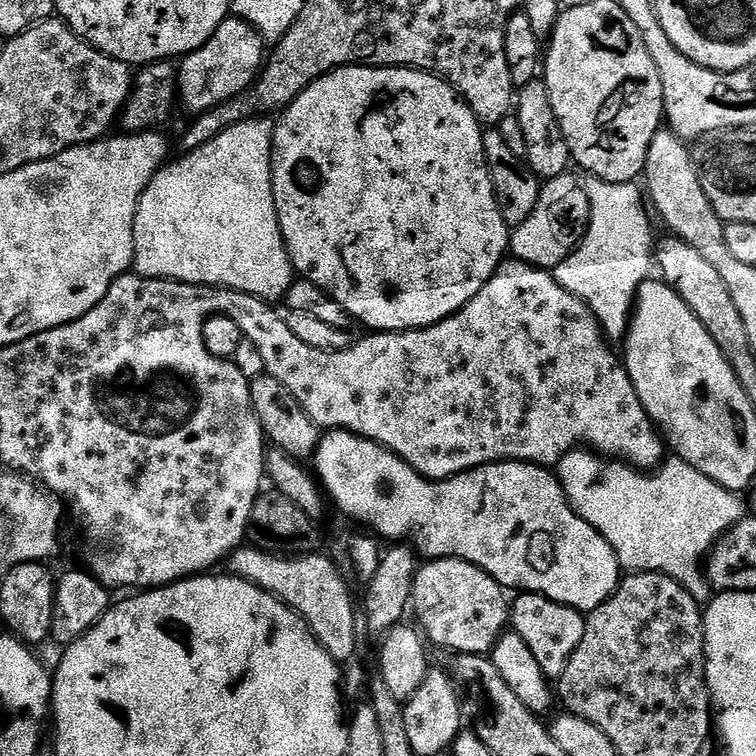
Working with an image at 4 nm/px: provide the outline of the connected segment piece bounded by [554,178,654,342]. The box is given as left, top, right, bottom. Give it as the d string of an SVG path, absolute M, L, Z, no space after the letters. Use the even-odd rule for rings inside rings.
M589 179L586 189L592 216L589 218L588 232L566 260L554 269L556 280L566 290L570 290L586 302L589 310L596 315L605 337L612 342L620 342L627 337L636 302L636 291L649 279L651 272L648 271L653 271L654 268L654 240L652 244L652 224L648 221L649 209L646 207L645 193L641 189L640 193L636 187L635 183L607 184L605 180Z

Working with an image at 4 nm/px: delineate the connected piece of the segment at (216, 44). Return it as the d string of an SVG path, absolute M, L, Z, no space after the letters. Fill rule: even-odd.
M235 14L229 15L202 47L179 61L178 100L183 111L185 108L191 114L199 114L245 95L265 63L266 41L258 29L239 20Z

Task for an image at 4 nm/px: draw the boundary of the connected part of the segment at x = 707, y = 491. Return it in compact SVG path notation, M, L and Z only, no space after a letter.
M577 450L568 452L560 459L560 463L555 465L554 471L560 477L560 485L566 494L566 498L570 502L570 506L581 516L586 522L590 522L590 526L594 526L598 530L598 534L602 534L602 538L606 538L606 542L610 542L610 546L616 552L616 557L620 559L621 569L627 570L629 573L634 572L661 572L670 578L674 578L694 599L703 601L709 595L710 588L706 583L705 573L702 571L702 561L711 552L713 544L728 531L733 528L739 520L745 519L744 504L737 493L726 490L722 486L718 486L718 482L714 482L710 478L706 478L706 474L702 474L694 466L690 466L679 458L669 459L660 465L658 470L641 470L633 468L631 464L623 462L609 462L605 457L591 450Z

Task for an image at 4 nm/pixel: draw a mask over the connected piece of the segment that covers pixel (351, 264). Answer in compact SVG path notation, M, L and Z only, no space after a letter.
M371 66L336 68L322 78L318 78L310 86L306 86L306 90L302 90L302 94L298 94L298 98L294 98L294 102L288 105L283 112L279 113L278 119L274 124L272 134L272 189L274 190L274 202L278 210L278 222L282 230L282 238L284 239L286 250L292 259L293 269L303 279L314 282L314 286L326 290L326 294L330 294L330 298L334 298L334 302L338 302L338 306L342 306L348 311L349 317L355 323L357 320L358 323L365 324L368 327L365 329L372 332L409 332L412 328L428 328L432 324L437 324L446 318L450 318L455 312L462 310L466 306L466 302L470 302L470 298L474 298L474 294L478 294L478 290L482 290L482 286L486 286L486 282L490 282L490 278L498 270L498 266L504 263L510 252L510 229L502 218L500 207L494 194L490 170L484 157L484 132L480 121L477 120L474 113L470 110L470 106L456 89L451 88L439 76L433 76L430 72L419 72L417 68L373 68Z

